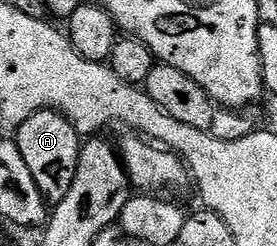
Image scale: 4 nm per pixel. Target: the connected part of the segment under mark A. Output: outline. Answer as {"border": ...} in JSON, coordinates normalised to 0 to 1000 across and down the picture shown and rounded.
{"border":[[[181,439],[144,447],[101,480],[58,524],[58,581],[72,626],[87,626],[87,659],[101,659],[101,691],[116,724],[130,724],[130,756],[144,756],[144,789],[184,833],[213,829],[274,728],[274,675],[289,659],[289,610],[300,557],[245,496],[220,455],[191,455]]]}

